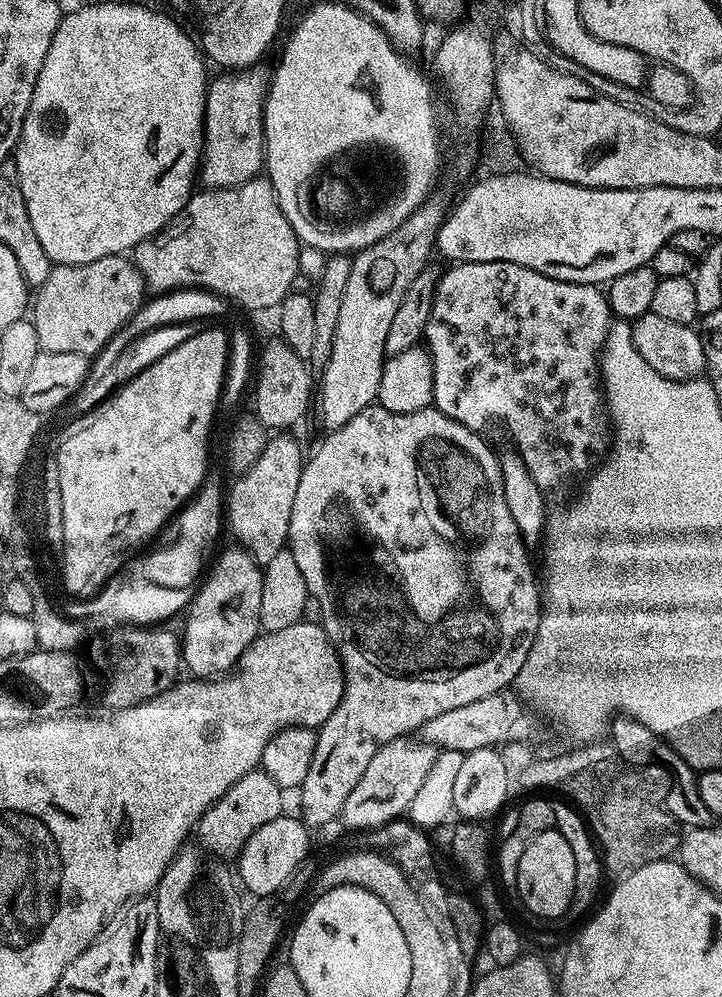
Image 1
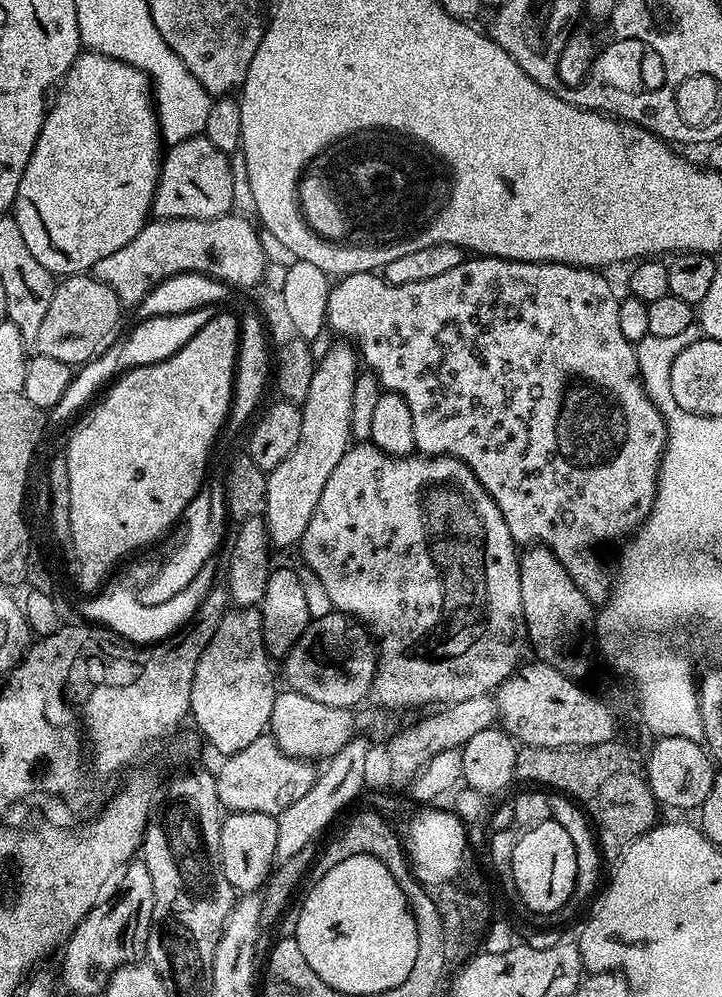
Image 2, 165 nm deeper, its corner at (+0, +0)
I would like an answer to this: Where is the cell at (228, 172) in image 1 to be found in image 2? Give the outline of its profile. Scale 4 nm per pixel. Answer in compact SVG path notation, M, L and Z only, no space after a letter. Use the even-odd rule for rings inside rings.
M202 134L171 145L163 153L160 162L160 177L152 199L151 215L157 220L213 220L229 215L236 200L236 176L228 160L231 160L229 153L218 150L218 146L214 146L214 142Z

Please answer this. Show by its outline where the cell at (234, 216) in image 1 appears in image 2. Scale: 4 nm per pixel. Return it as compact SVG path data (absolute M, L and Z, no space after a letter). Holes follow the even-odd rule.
M236 215L219 216L213 220L149 219L144 229L134 234L126 246L95 264L90 270L91 275L106 282L106 286L118 294L121 305L130 310L135 309L160 283L188 272L211 276L233 289L252 288L264 276L264 244L260 241L257 225Z

